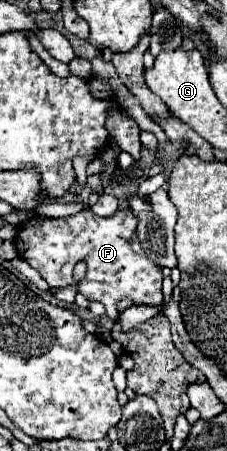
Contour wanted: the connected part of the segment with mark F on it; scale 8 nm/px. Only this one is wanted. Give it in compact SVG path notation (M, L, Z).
M130 208L118 210L114 216L100 218L92 210L68 218L46 218L32 216L18 226L16 250L22 260L26 260L52 288L64 288L74 284L72 270L78 262L86 262L86 278L78 282L80 294L88 300L98 300L106 306L110 320L118 320L116 302L130 296L136 304L162 304L162 268L146 256L138 236L138 220Z

